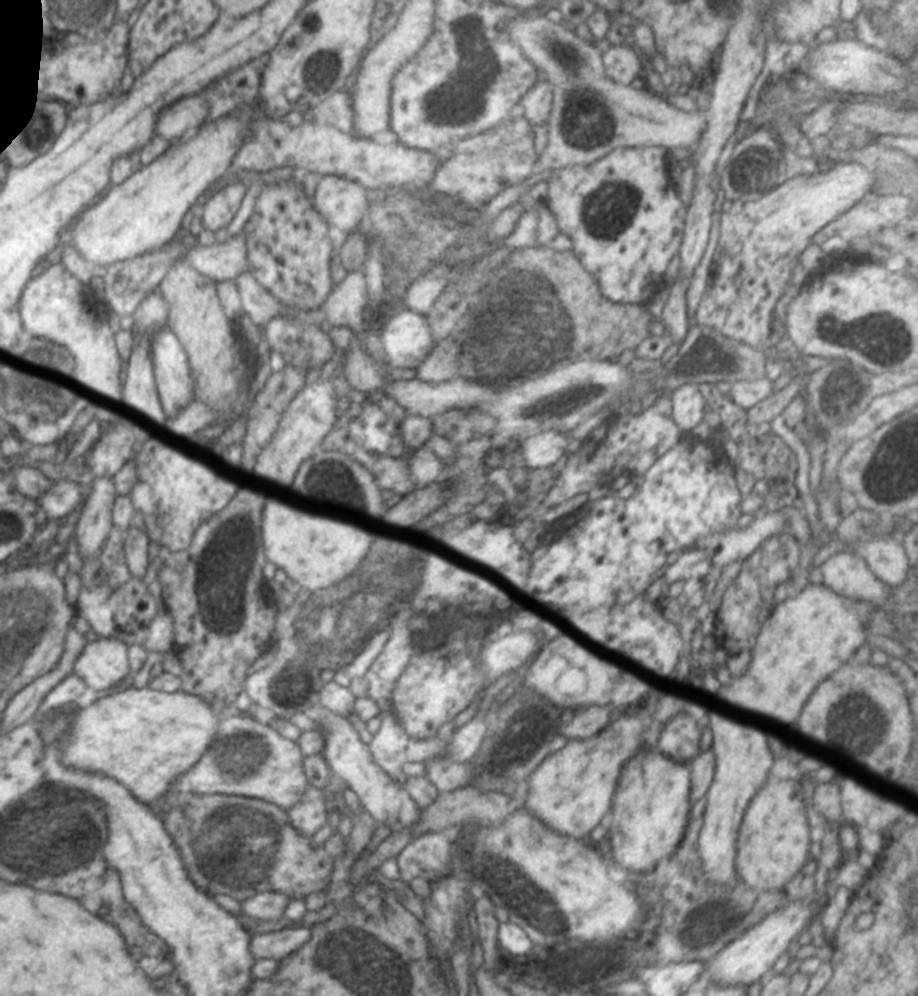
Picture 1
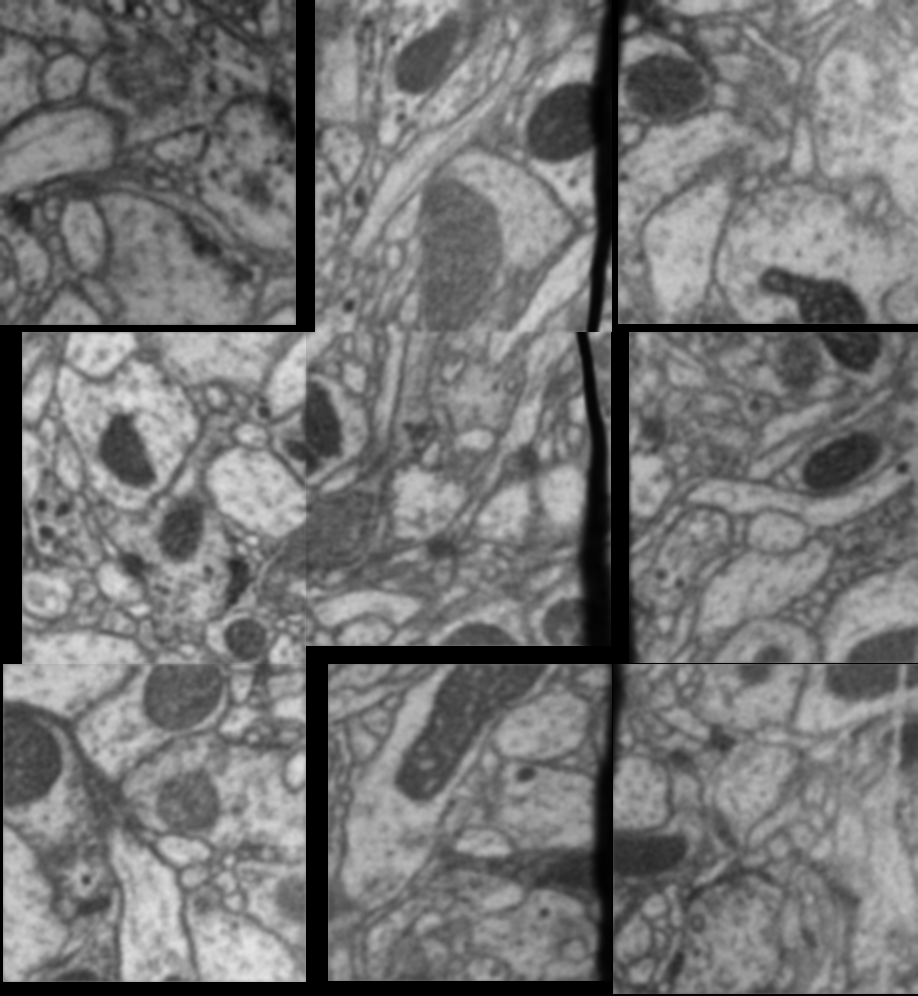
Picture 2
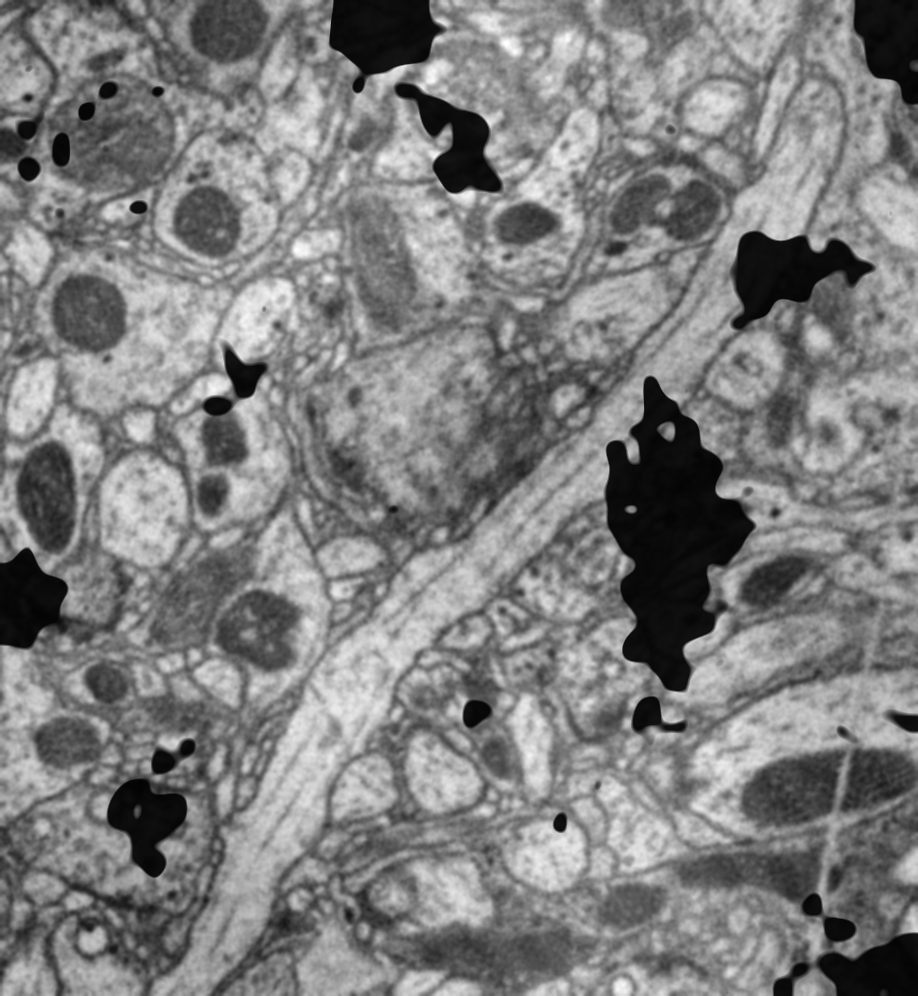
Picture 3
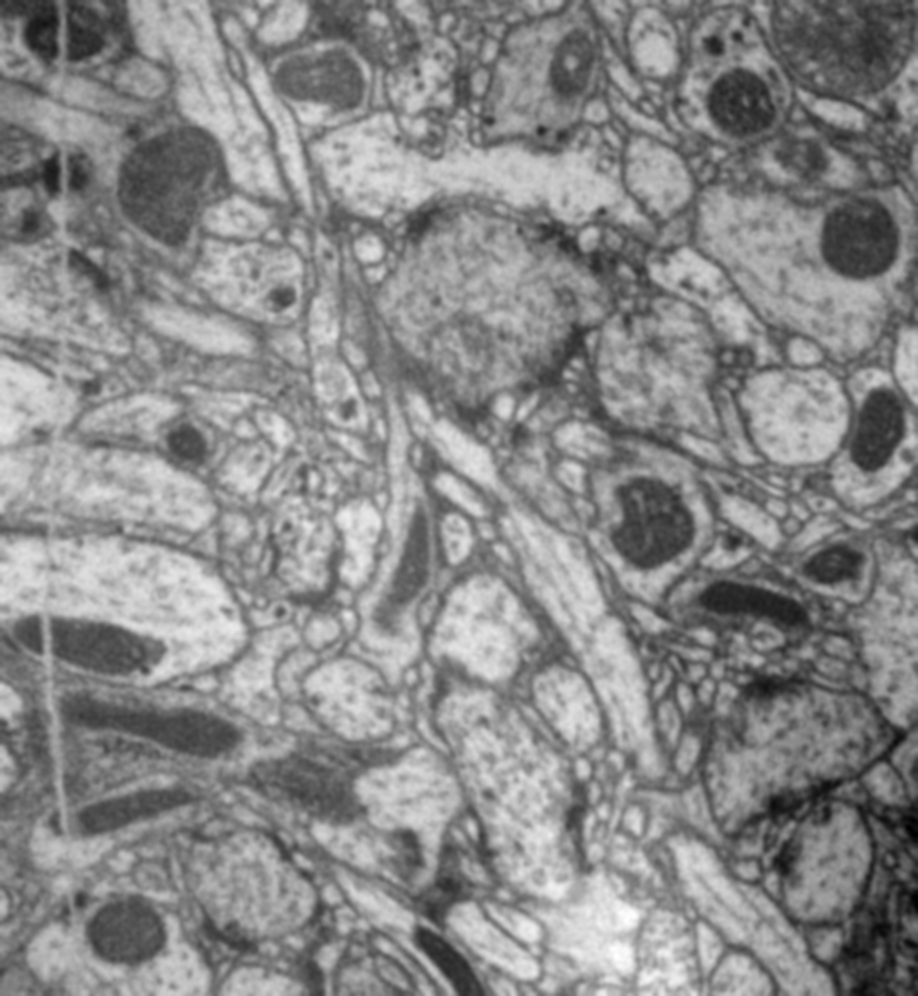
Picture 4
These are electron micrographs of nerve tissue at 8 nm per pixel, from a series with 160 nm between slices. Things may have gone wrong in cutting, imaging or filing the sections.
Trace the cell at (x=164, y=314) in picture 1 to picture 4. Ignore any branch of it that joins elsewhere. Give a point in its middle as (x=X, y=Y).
(x=913, y=364)

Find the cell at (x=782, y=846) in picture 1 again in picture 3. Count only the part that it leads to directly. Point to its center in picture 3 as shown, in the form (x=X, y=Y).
(x=546, y=856)

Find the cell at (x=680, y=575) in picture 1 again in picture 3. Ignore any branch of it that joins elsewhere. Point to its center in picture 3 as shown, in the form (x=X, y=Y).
(x=470, y=636)

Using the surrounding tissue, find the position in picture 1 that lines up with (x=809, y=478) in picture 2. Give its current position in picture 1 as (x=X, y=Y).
(x=858, y=495)

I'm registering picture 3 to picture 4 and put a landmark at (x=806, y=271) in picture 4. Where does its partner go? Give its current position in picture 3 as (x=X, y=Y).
(x=134, y=350)

